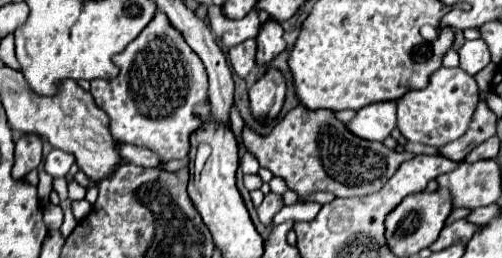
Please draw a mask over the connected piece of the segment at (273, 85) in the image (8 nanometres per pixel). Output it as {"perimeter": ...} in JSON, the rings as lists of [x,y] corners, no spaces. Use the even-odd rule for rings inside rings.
{"perimeter":[[[267,69],[267,73],[249,89],[251,111],[257,119],[273,119],[279,115],[287,93],[285,77],[279,69]]]}

